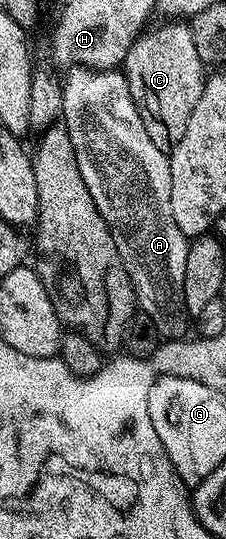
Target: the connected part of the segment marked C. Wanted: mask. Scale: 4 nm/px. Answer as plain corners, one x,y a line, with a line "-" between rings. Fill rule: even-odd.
170,20
159,30
139,34
132,44
124,63
124,73
128,80
128,88
132,92
132,100
138,106
140,116
144,120
144,128
148,128
148,136
152,136
152,144
167,152
174,149
180,136
186,134
188,120
192,116
192,108
196,108
196,100
200,100
204,85
204,64
196,53
196,44
192,41
189,25
182,20

